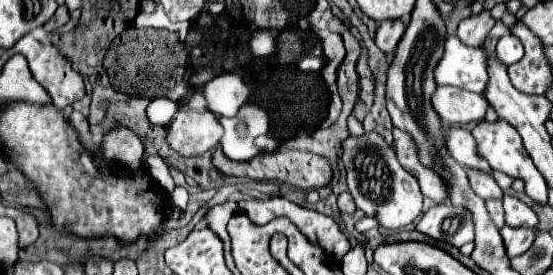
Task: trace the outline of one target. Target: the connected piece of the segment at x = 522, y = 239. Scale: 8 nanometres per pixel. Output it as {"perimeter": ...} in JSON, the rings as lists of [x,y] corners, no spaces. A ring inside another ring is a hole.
{"perimeter":[[[503,227],[501,237],[503,237],[509,257],[517,257],[517,255],[525,253],[535,239],[533,229],[513,229],[513,227]]]}

